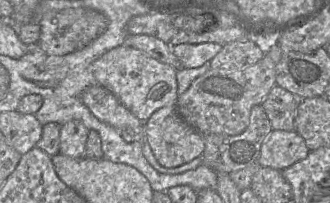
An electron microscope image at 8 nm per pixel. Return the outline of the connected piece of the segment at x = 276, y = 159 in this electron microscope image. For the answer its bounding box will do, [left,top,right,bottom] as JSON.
[258,130,310,170]

